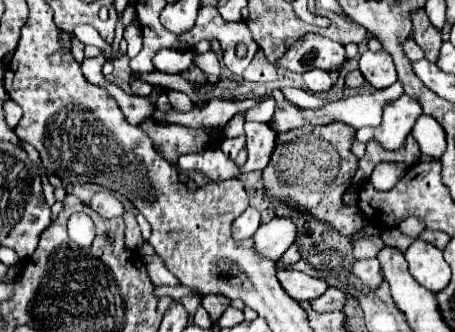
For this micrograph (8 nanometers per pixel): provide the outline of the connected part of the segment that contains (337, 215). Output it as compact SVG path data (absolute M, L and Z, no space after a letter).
M341 122L327 126L299 126L289 132L275 132L275 150L263 170L263 192L275 204L285 204L305 216L327 220L341 236L351 238L368 222L359 208L343 208L341 198L357 170L351 152L355 130Z

